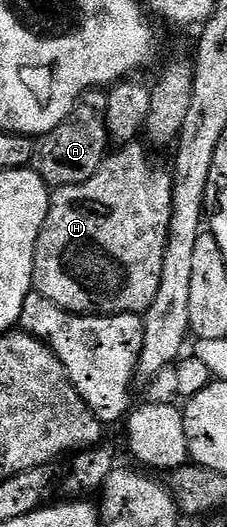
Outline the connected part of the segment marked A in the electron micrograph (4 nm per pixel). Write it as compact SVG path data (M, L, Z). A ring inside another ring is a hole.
M103 88L88 89L80 96L68 114L67 119L58 123L49 133L35 138L36 150L32 156L31 168L50 187L86 183L90 175L98 171L110 149L110 138L106 127L106 103L108 94Z

